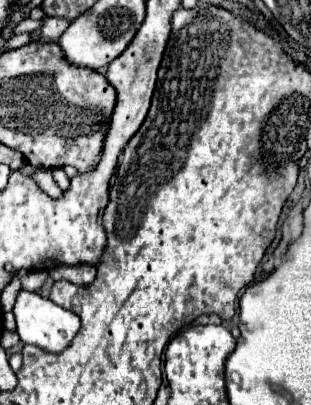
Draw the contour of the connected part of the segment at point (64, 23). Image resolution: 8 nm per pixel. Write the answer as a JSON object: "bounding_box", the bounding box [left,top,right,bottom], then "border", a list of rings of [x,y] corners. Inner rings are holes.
{"bounding_box":[38,16,70,42],"border":[[[46,16],[46,18],[42,20],[40,30],[38,30],[38,40],[40,40],[40,42],[56,42],[58,36],[68,28],[68,24],[70,24],[70,20]]]}

